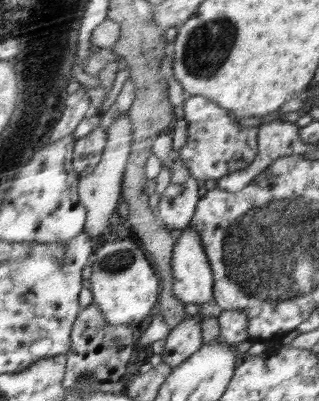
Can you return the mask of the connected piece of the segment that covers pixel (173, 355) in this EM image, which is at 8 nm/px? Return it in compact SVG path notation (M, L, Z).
M198 313L185 318L176 328L169 332L165 339L165 350L161 353L162 361L171 369L185 358L199 351L204 345L201 336L201 322L204 318Z

